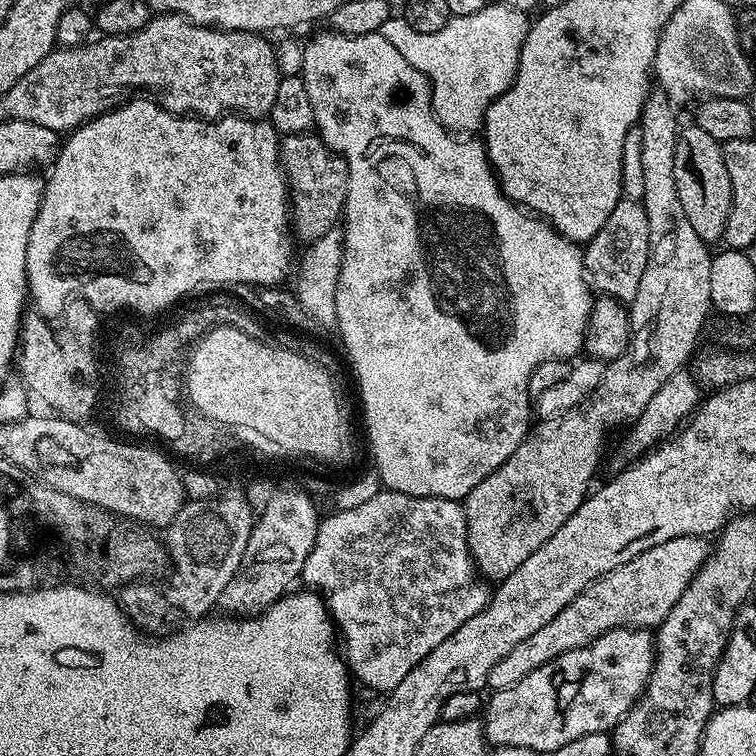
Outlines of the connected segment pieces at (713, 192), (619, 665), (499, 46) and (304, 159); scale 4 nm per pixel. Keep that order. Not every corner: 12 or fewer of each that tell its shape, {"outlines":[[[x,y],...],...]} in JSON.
{"outlines":[[[676,135],[675,189],[694,232],[723,237],[733,191],[721,141]],[[615,628],[495,689],[484,739],[554,754],[611,733],[655,661]],[[485,3],[422,34],[380,35],[428,80],[456,134],[514,82],[527,11]],[[312,132],[280,136],[295,235],[337,227],[348,167]]]}

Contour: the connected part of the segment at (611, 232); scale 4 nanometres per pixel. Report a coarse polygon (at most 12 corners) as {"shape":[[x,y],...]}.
{"shape":[[620,199],[582,252],[599,295],[635,300],[650,226]]}

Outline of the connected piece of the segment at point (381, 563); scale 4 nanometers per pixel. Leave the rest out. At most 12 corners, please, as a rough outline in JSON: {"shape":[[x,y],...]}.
{"shape":[[459,500],[320,521],[302,580],[387,694],[488,605]]}

